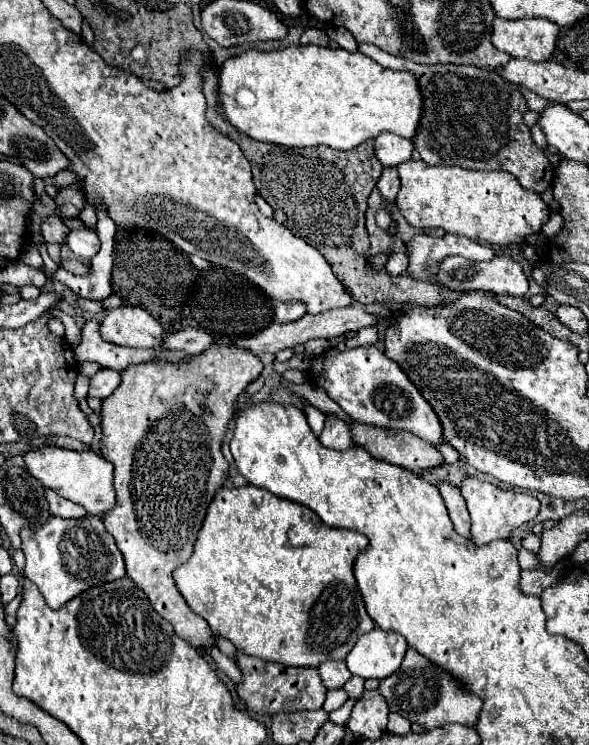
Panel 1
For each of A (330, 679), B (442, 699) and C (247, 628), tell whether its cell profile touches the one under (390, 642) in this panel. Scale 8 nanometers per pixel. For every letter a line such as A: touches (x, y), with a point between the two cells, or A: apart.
A: touches (348, 668)
B: touches (399, 666)
C: touches (357, 640)

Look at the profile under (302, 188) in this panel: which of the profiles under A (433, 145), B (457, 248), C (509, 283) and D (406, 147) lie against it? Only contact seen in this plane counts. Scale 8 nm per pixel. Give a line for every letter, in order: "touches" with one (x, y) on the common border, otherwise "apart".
A: apart
B: touches (416, 278)
C: touches (448, 288)
D: touches (375, 155)

